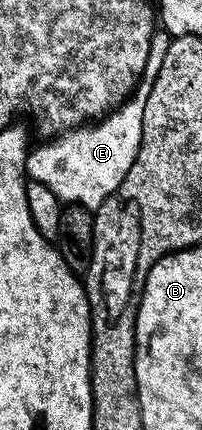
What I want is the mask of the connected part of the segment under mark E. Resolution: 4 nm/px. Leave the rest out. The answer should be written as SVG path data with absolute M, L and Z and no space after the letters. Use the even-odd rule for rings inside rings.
M135 90L131 98L114 108L109 115L89 125L76 127L72 131L63 131L61 135L49 141L42 141L39 147L37 144L27 154L25 174L35 183L48 185L48 189L52 189L52 193L56 193L56 197L62 200L63 204L81 203L83 207L97 209L118 188L120 181L128 177L128 169L132 169L136 161L136 153L142 140L145 104L146 91Z

